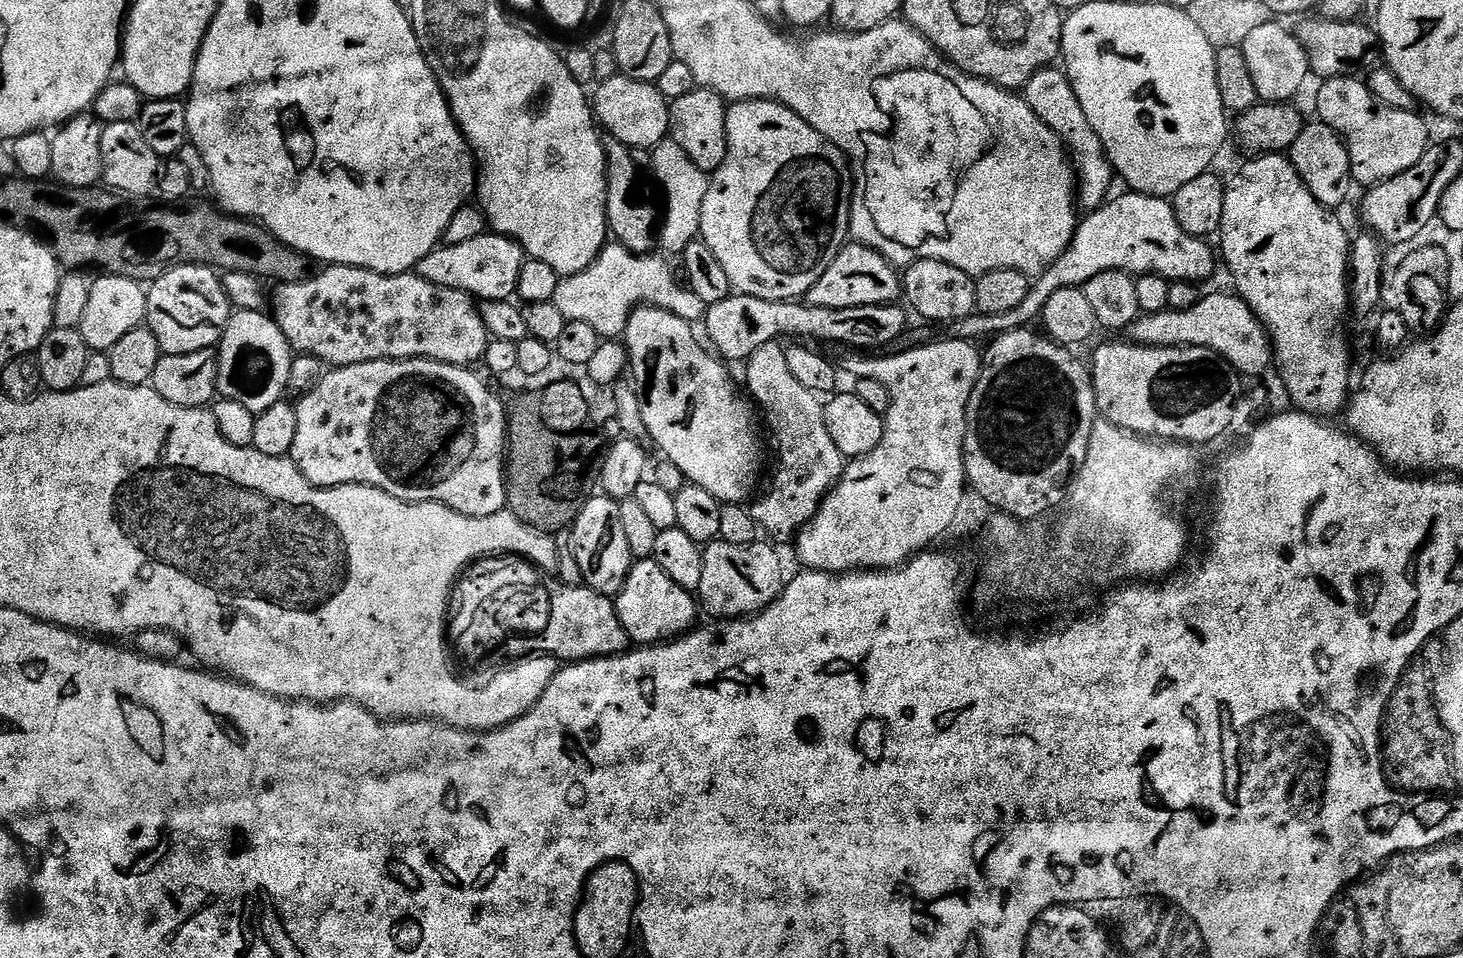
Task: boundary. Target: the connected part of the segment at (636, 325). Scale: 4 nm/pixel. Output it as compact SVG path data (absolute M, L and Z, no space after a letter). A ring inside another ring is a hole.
M639 306L629 314L622 343L627 359L636 363L636 373L630 380L640 395L647 439L653 440L667 460L682 470L687 483L702 486L702 490L714 494L714 498L723 503L744 504L753 499L752 491L760 480L760 436L752 417L753 405L741 389L741 393L736 389L731 374L723 368L725 365L703 343L696 341L692 330L691 323L660 307Z

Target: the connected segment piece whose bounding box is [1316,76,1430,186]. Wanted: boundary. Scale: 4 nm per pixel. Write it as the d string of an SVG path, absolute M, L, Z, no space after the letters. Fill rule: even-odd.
M1339 76L1319 85L1316 112L1348 147L1352 163L1352 180L1371 186L1381 184L1414 166L1430 147L1428 128L1419 111L1407 112L1386 106L1371 92L1367 83L1356 76Z

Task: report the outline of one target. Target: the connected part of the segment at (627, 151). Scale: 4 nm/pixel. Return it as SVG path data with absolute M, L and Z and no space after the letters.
M610 135L603 137L604 153L608 159L606 170L606 214L608 227L615 243L626 247L628 251L648 254L658 244L658 216L656 212L640 197L640 188L636 185L636 160L633 149L627 148L618 138Z

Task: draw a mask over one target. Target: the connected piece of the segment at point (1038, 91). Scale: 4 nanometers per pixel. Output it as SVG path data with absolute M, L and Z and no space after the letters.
M1039 68L1024 83L1022 95L1030 110L1034 110L1040 121L1050 126L1050 130L1054 130L1054 134L1058 134L1058 138L1064 143L1074 165L1074 192L1078 197L1079 207L1084 210L1095 210L1109 199L1108 191L1112 188L1112 180L1114 181L1114 169L1104 152L1098 134L1094 134L1094 126L1090 126L1086 118L1086 110L1082 110L1082 102L1078 102L1078 94L1068 81L1067 71L1057 68Z

